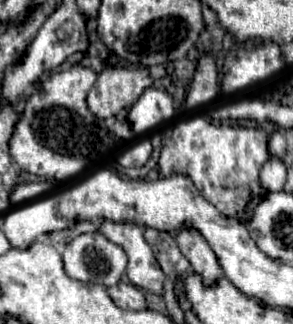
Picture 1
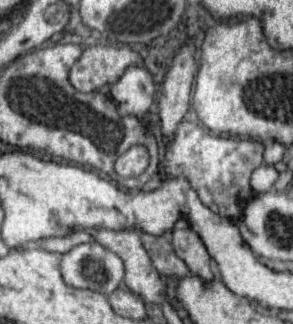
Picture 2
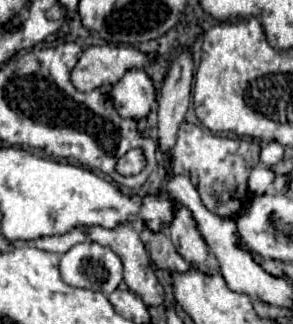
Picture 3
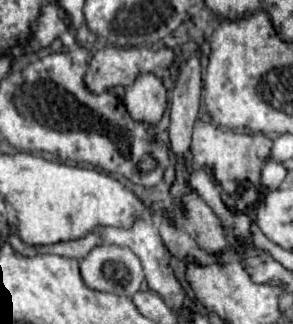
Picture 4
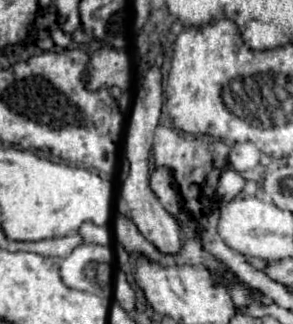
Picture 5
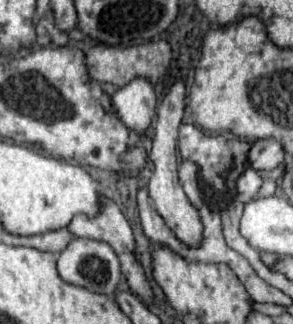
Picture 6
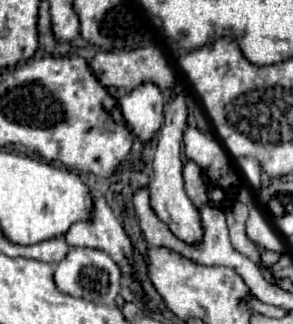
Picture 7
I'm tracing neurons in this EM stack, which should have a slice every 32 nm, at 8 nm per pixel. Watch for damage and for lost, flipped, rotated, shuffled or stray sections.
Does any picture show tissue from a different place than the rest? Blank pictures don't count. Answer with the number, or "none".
none

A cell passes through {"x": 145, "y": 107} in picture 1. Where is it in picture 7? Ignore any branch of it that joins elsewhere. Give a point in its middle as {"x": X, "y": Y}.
{"x": 143, "y": 108}

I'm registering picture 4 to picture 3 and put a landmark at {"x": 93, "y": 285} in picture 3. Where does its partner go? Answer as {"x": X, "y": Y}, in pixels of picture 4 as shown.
{"x": 116, "y": 288}

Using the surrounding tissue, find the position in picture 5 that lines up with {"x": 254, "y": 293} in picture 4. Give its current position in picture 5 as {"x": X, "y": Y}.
{"x": 210, "y": 300}

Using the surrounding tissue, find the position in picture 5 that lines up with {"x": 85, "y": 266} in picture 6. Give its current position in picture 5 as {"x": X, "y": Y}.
{"x": 89, "y": 270}

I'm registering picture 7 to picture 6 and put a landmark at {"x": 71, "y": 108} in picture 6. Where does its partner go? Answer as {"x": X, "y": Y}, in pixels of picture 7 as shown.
{"x": 74, "y": 115}

